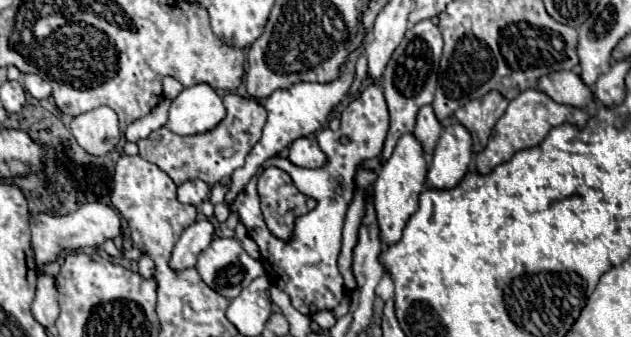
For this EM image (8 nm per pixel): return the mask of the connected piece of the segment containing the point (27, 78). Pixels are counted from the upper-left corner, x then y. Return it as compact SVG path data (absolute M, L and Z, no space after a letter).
M24 73L22 75L22 85L24 89L34 97L34 99L46 99L52 95L52 87L38 75L34 73Z

